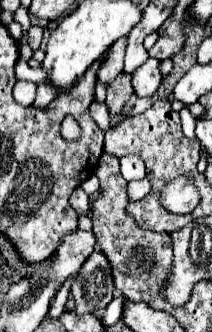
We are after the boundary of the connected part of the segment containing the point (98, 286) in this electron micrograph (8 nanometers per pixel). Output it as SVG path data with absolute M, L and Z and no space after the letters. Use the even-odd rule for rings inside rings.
M94 250L90 254L90 260L86 260L78 276L74 278L70 292L76 300L74 312L78 316L84 314L100 316L102 314L100 310L108 306L108 302L112 300L114 282L110 276L110 266L106 264L106 258L102 256L100 250Z

